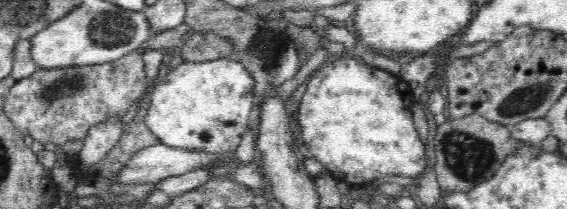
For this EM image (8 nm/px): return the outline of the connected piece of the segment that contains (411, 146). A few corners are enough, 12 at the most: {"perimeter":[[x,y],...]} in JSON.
{"perimeter":[[322,64],[295,116],[337,181],[418,179],[403,78]]}

